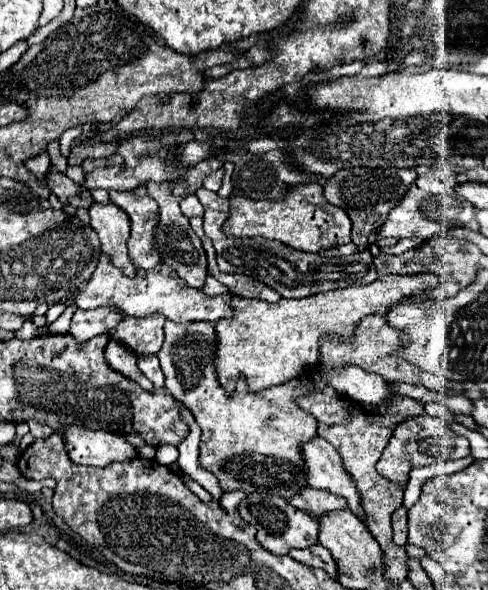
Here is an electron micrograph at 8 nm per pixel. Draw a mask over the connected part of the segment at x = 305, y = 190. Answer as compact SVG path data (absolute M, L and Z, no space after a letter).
M304 183L304 185L296 185L292 189L288 189L286 197L282 201L266 201L266 199L244 199L238 195L230 195L230 215L222 225L222 231L230 237L266 237L266 239L276 239L282 241L284 245L290 245L298 251L308 251L308 253L320 253L326 247L334 247L334 245L344 245L350 243L350 219L346 215L344 209L330 205L324 195L322 195L322 187L316 183Z

